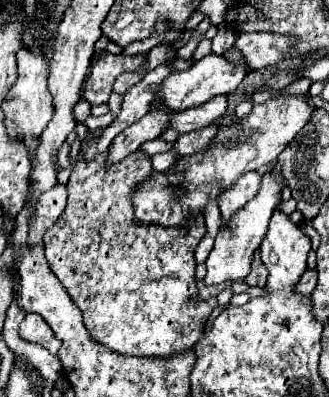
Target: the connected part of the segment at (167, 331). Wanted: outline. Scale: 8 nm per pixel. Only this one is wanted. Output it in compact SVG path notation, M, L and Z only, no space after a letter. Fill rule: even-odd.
M135 151L133 155L127 155L127 159L123 159L121 163L117 163L115 167L105 167L105 155L99 155L99 159L91 161L91 163L83 163L83 159L79 157L79 163L75 167L75 171L69 177L69 201L67 207L63 211L63 215L59 217L59 223L55 223L55 227L51 227L51 231L47 231L47 247L45 247L45 257L49 259L49 267L53 271L53 275L61 281L61 285L67 289L69 297L73 299L73 303L81 309L83 313L83 323L89 331L89 335L97 341L103 343L105 347L109 347L111 351L119 353L119 355L137 355L137 357L161 357L161 359L169 359L173 355L179 355L183 351L191 351L193 345L199 341L199 335L203 335L205 323L211 315L211 311L217 307L217 299L199 299L197 295L197 287L195 287L195 247L201 241L201 237L205 235L205 223L191 223L189 231L183 233L181 229L173 229L173 227L163 227L163 225L135 225L133 223L133 205L131 205L131 191L135 187L135 183L141 183L145 179L145 175L153 171L149 155L145 155L143 151Z

